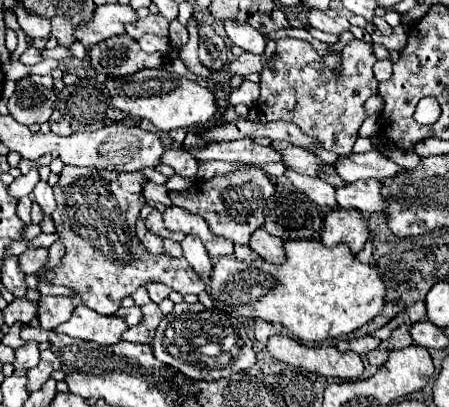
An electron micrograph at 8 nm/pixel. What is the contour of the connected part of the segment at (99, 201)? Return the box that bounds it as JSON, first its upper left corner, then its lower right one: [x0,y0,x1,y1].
[40,165,204,329]

